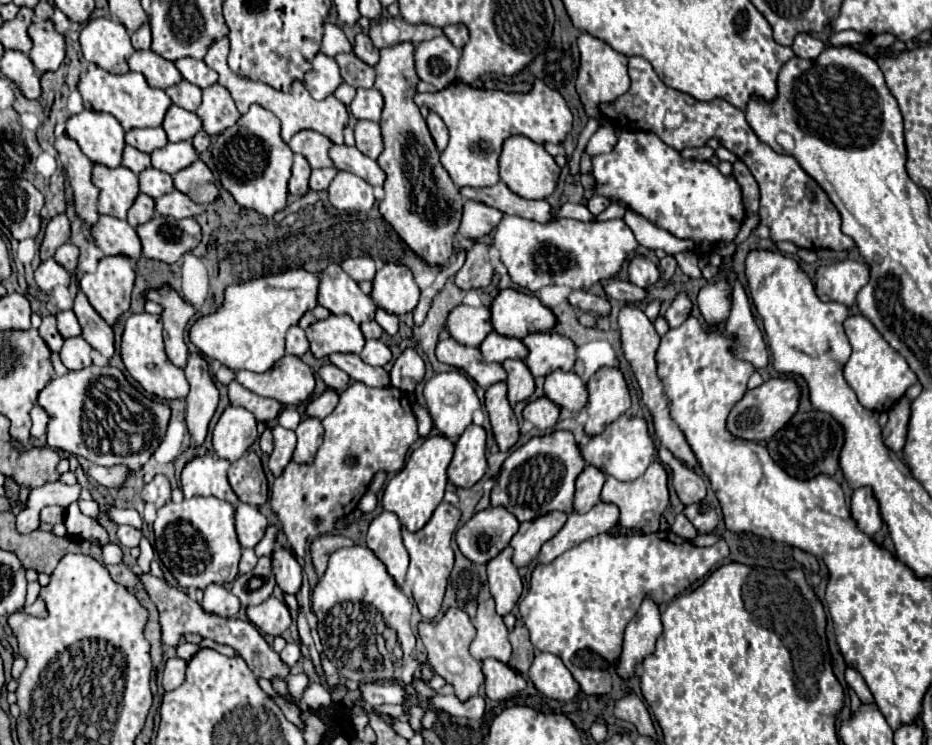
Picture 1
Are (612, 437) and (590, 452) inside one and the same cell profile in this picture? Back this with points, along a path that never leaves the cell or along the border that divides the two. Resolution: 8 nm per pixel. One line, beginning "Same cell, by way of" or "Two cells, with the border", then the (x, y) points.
Same cell, by way of (605, 448)

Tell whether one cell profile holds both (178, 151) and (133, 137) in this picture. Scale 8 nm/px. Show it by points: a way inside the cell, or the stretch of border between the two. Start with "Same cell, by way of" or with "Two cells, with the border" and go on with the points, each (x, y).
Two cells, with the border (150, 155), (151, 152), (154, 152), (157, 148), (163, 148), (163, 146), (165, 146), (165, 144), (167, 144), (168, 141)

